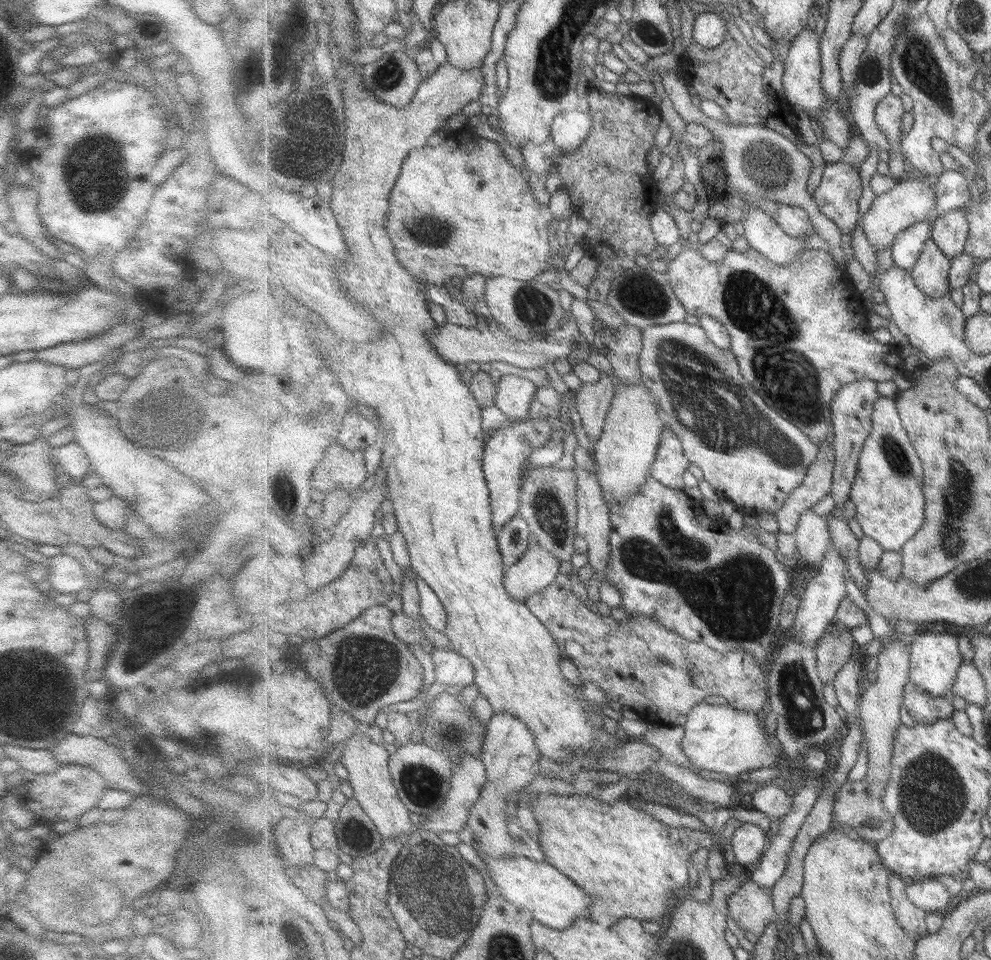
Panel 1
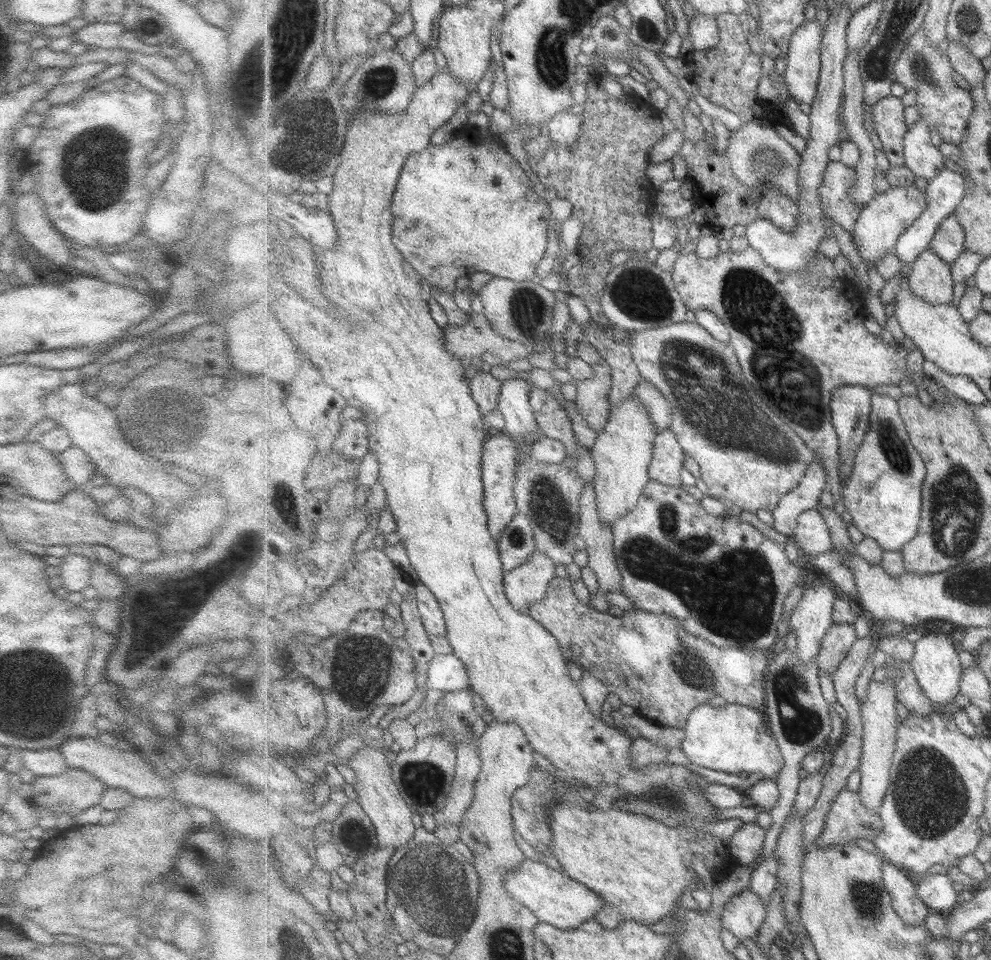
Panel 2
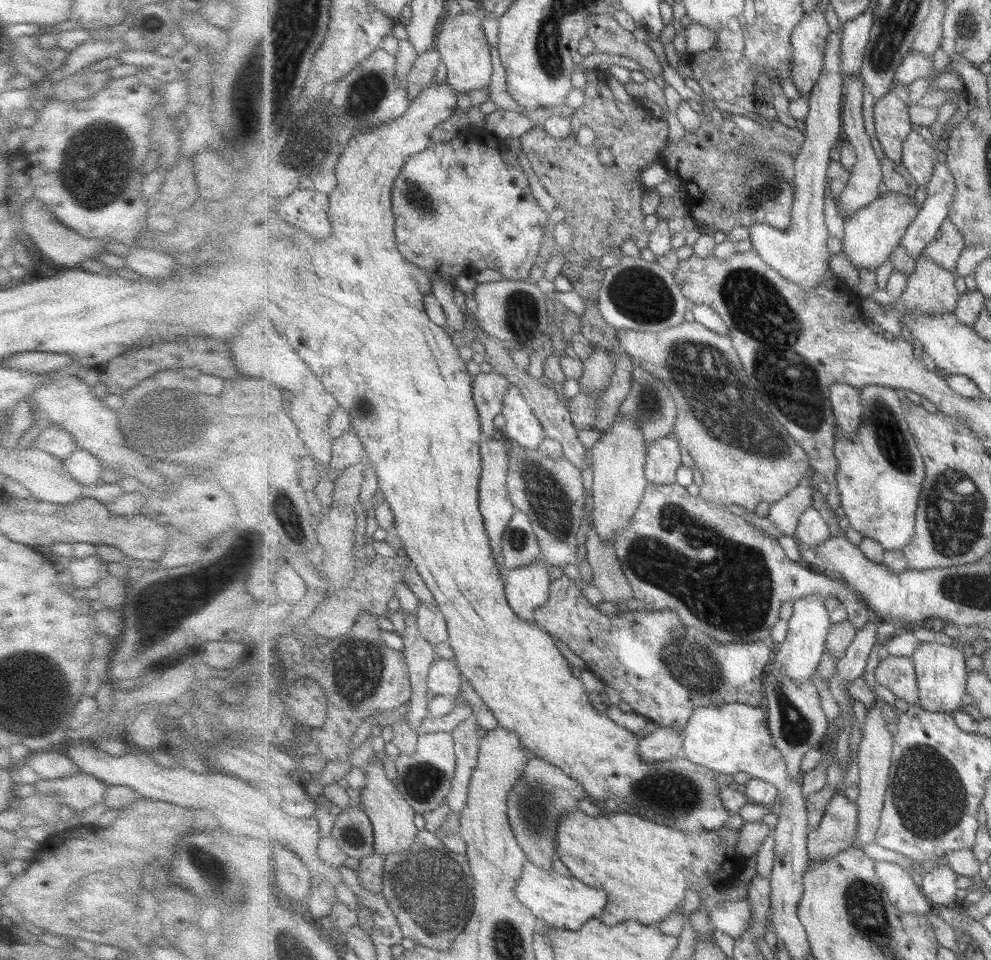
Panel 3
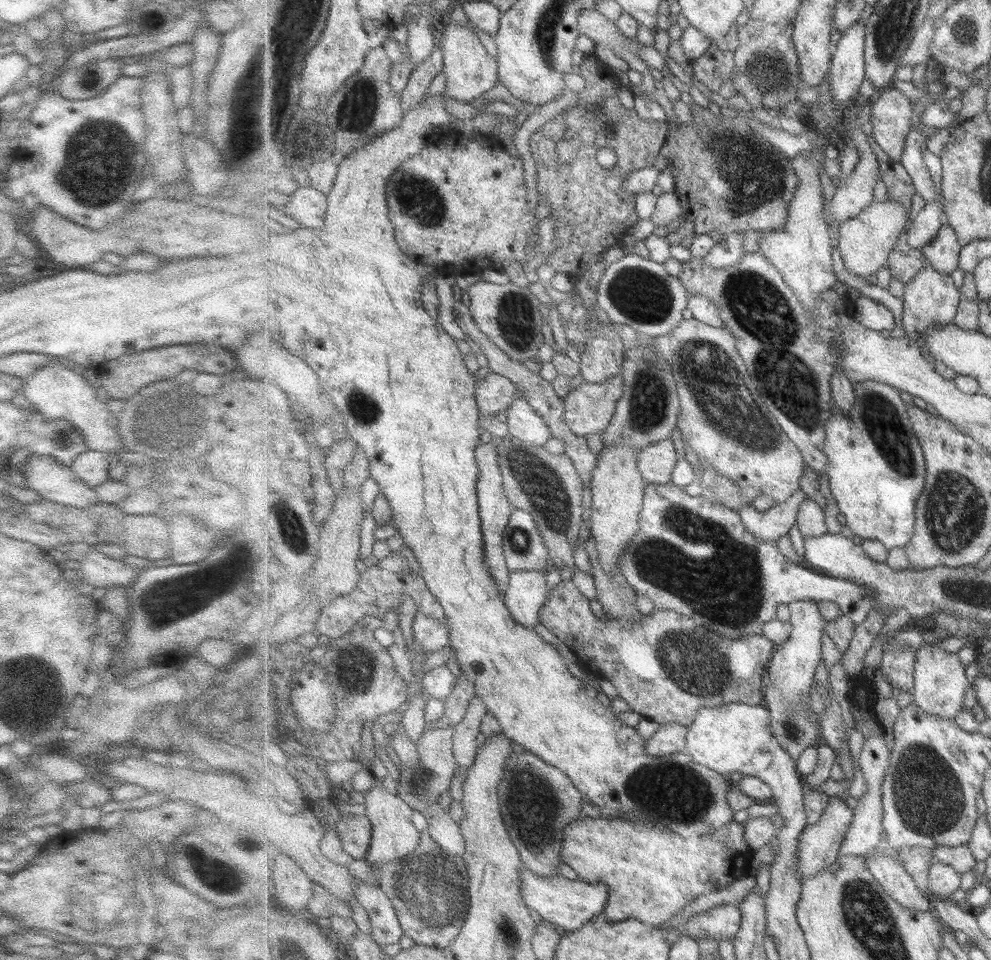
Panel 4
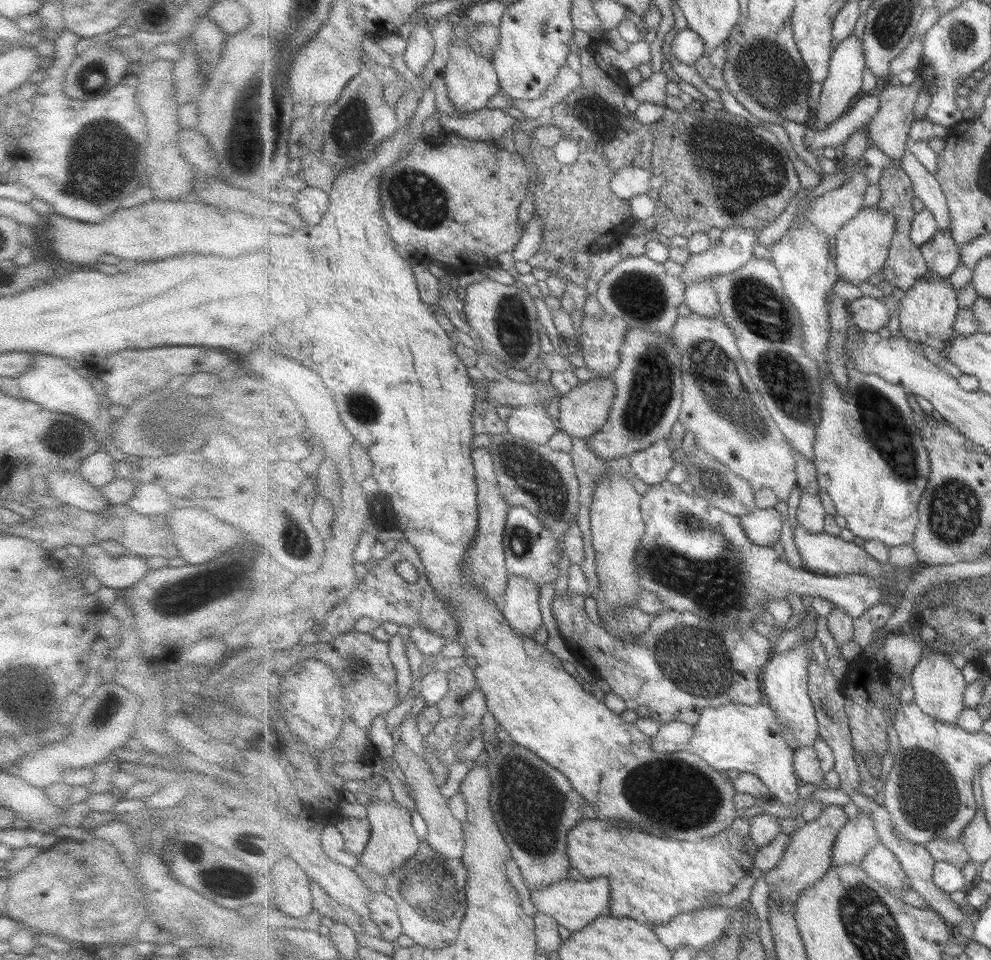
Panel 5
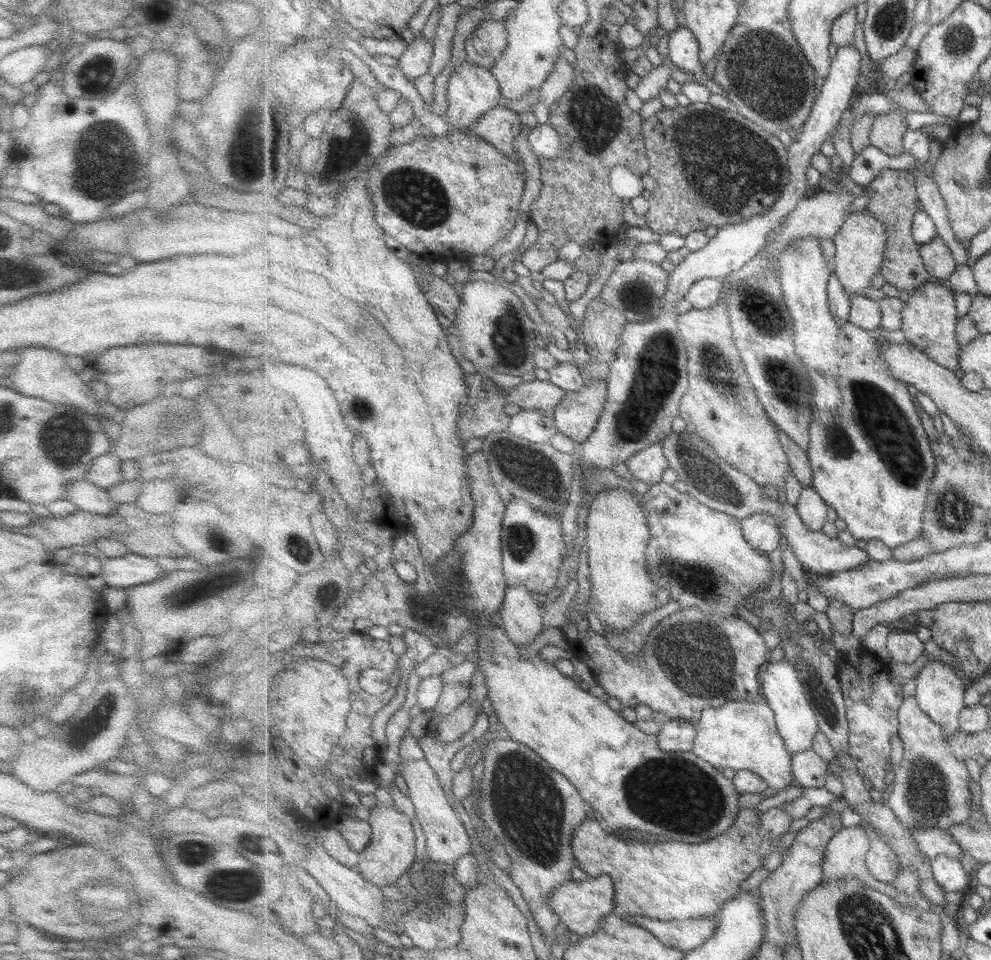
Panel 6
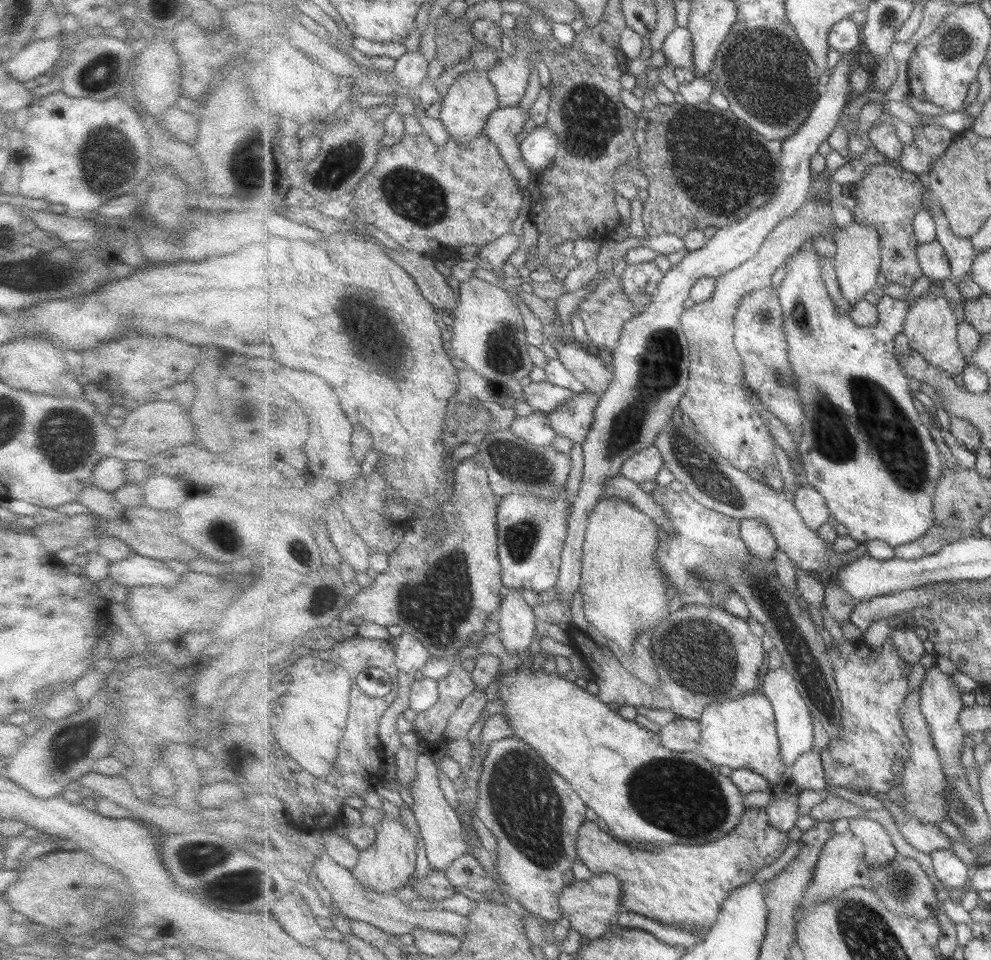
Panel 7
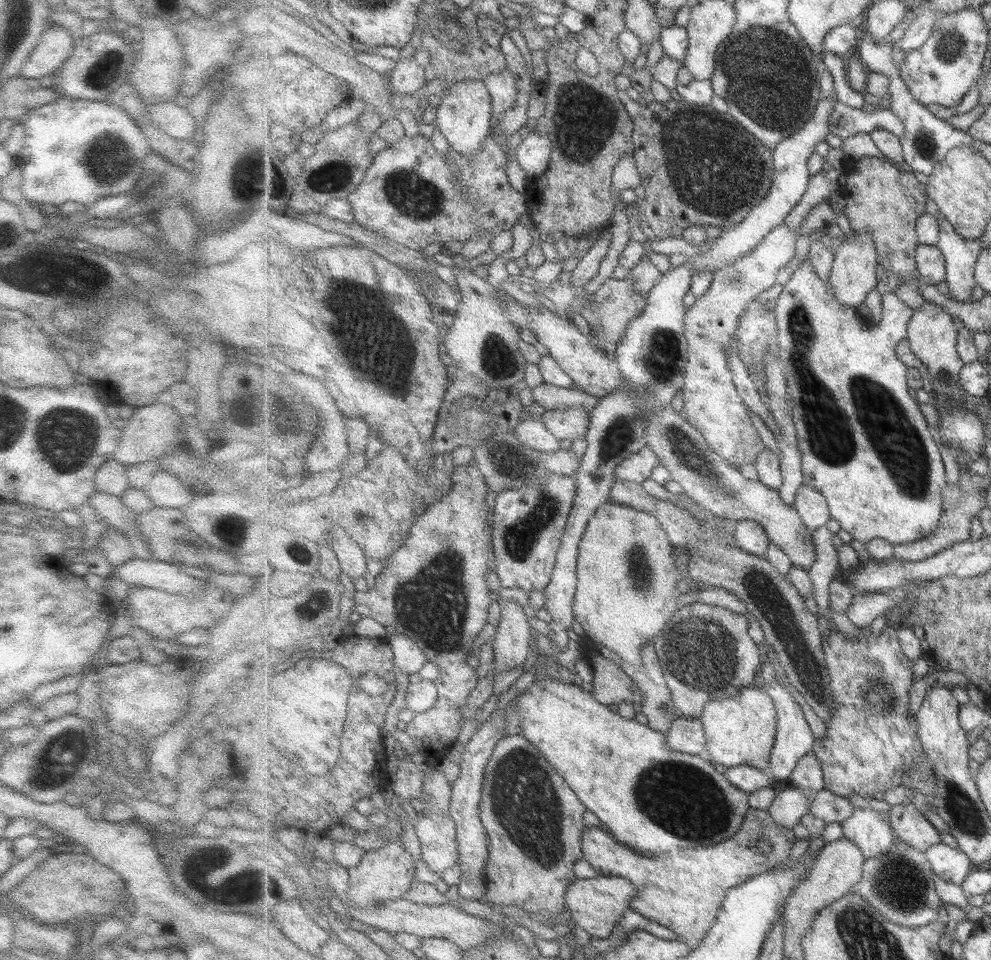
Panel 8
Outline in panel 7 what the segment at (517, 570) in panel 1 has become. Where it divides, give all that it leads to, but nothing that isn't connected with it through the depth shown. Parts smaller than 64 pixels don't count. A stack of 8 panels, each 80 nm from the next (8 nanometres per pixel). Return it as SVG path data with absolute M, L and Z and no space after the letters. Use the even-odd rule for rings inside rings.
M519 591L505 593L498 609L500 629L497 633L507 654L517 656L527 652L537 633L537 619L534 607L525 602Z

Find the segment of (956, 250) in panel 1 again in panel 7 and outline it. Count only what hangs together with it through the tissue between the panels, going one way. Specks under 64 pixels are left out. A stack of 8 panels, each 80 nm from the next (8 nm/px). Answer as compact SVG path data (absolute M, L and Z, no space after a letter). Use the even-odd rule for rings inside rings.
M938 241L921 244L918 247L918 258L923 274L936 284L951 277L951 264L949 264L945 253L943 246Z

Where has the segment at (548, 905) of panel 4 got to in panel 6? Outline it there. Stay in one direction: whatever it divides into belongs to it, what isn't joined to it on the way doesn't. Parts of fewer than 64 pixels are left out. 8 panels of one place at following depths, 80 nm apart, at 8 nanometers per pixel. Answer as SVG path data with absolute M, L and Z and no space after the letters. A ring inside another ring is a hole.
M602 874L595 878L586 878L583 881L567 881L553 892L550 898L550 907L559 915L570 932L579 936L589 936L597 932L601 922L611 916L615 908L614 878L609 874Z

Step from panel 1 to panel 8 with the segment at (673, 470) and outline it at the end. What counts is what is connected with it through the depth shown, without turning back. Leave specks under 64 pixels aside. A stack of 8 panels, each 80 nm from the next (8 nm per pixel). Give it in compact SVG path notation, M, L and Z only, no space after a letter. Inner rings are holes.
M645 447L629 458L623 459L615 476L617 476L617 480L650 485L651 474L660 464L659 455L649 447Z

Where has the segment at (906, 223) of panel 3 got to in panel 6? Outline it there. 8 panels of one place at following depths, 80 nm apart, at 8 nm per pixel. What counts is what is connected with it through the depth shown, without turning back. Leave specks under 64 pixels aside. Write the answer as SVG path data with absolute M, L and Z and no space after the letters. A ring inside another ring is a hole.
M853 213L848 216L845 225L834 237L836 256L832 260L835 276L839 278L844 289L851 297L862 294L861 290L871 287L871 279L880 274L887 251L887 227L879 222L875 216L862 213ZM855 292L858 294L856 295Z

